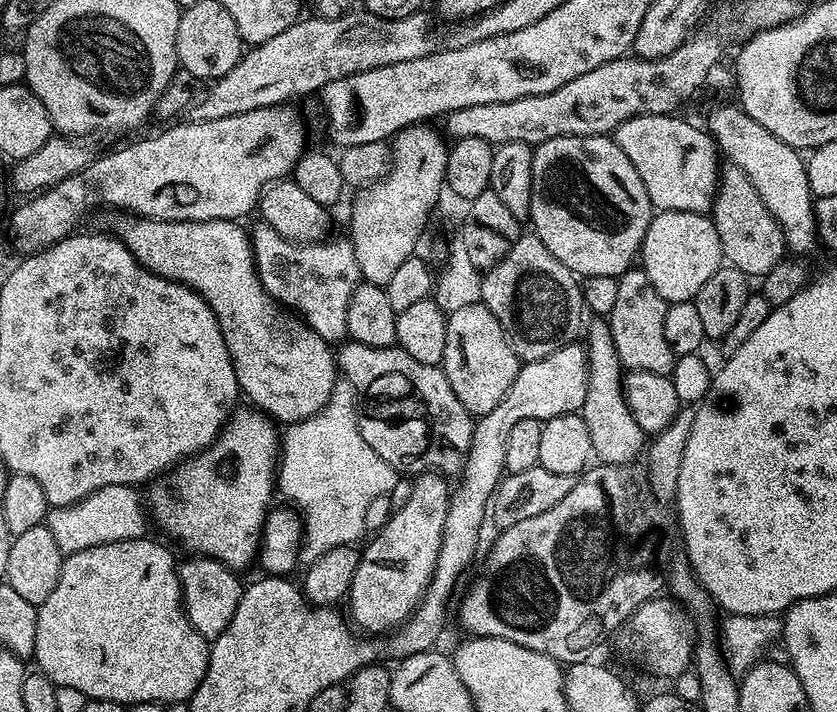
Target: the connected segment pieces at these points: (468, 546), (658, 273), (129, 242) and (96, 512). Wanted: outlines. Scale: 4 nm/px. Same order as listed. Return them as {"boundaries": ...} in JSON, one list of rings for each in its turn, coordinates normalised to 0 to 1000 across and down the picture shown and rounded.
{"boundaries":[[[[685,480],[662,492],[662,497],[652,497],[652,503],[622,510],[619,525],[614,537],[609,537],[609,548],[605,548],[600,565],[595,565],[595,570],[590,570],[585,581],[568,591],[562,632],[554,642],[554,653],[548,664],[550,681],[546,685],[544,681],[535,705],[528,767],[523,772],[523,789],[519,795],[516,816],[492,865],[464,896],[464,920],[481,924],[490,919],[509,916],[524,896],[526,886],[530,882],[530,864],[535,860],[535,841],[539,840],[550,808],[563,789],[564,779],[573,764],[573,740],[577,739],[578,730],[581,736],[588,695],[603,667],[605,619],[612,600],[628,587],[649,593],[657,587],[667,587],[671,581],[692,580],[698,569],[701,541],[703,496],[697,482]]],[[[815,295],[785,296],[780,302],[765,341],[762,365],[781,407],[799,427],[830,423],[834,407],[866,369],[863,340],[858,340],[858,323],[849,302]]],[[[157,301],[140,305],[133,324],[158,353],[171,376],[232,406],[256,435],[282,521],[284,542],[294,562],[296,556],[297,569],[343,598],[380,581],[385,570],[394,566],[404,535],[398,485],[315,406],[301,361],[301,333],[294,320],[292,326],[290,313],[281,309],[180,309]]],[[[155,680],[122,683],[122,688],[112,688],[112,694],[98,699],[92,708],[62,713],[55,735],[60,750],[65,750],[65,761],[69,761],[69,772],[78,781],[87,781],[98,772],[108,772],[108,767],[173,757],[178,751],[179,725],[168,692],[166,697],[162,691],[166,690]]]]}

